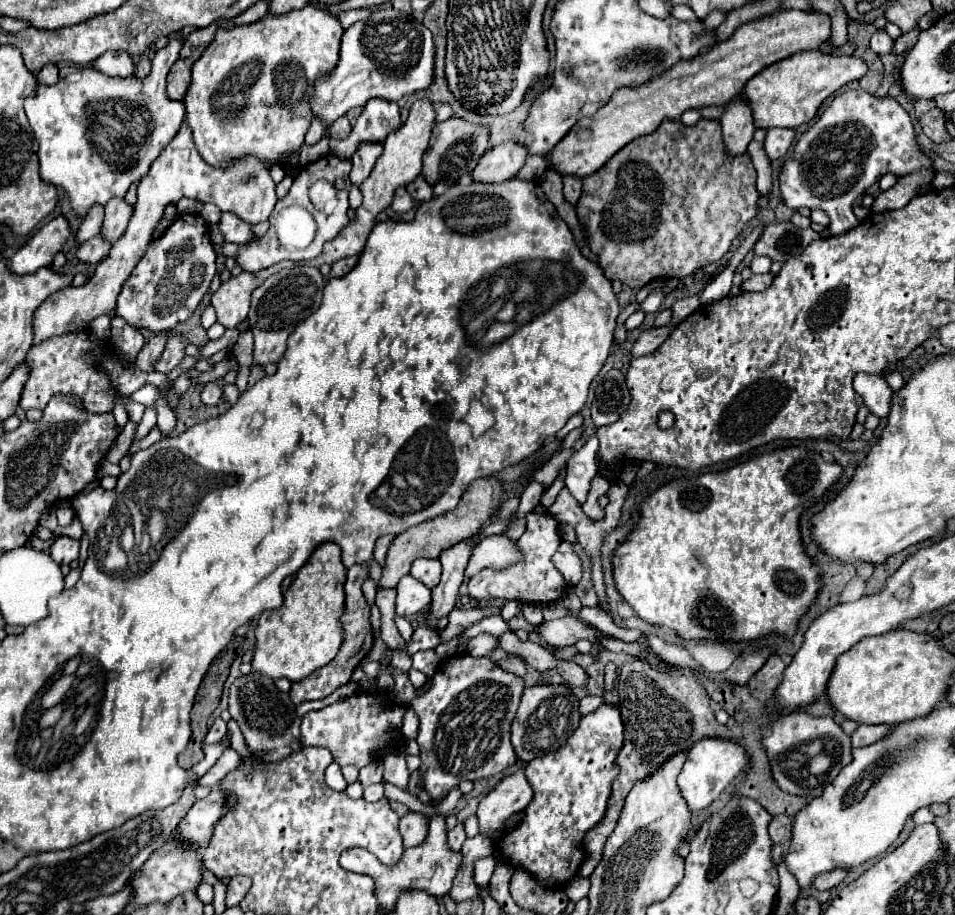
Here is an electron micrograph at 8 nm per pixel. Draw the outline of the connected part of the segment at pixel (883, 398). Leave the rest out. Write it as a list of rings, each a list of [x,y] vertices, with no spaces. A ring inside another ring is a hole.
[[[859,374],[853,380],[853,388],[857,394],[863,396],[865,406],[871,410],[871,414],[879,418],[887,418],[891,412],[891,400],[893,400],[893,390],[881,376],[873,374]]]

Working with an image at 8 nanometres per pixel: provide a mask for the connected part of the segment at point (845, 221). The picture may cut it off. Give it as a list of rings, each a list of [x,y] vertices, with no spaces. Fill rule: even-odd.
[[[849,90],[835,96],[835,100],[825,108],[819,120],[799,138],[793,154],[787,158],[787,162],[781,168],[779,186],[785,206],[789,206],[791,210],[799,210],[799,208],[823,210],[829,216],[829,236],[837,236],[849,232],[859,224],[853,213],[853,204],[883,174],[891,172],[897,178],[901,178],[925,170],[935,172],[935,164],[925,152],[921,152],[909,114],[893,98],[877,98],[873,94],[867,94],[865,90]]]

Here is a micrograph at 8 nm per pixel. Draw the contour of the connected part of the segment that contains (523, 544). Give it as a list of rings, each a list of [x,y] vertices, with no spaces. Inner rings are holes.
[[[535,510],[529,512],[525,516],[525,520],[527,520],[527,530],[517,540],[517,550],[523,554],[523,560],[517,562],[517,564],[511,564],[509,568],[501,568],[501,570],[493,570],[493,568],[481,570],[467,584],[469,598],[473,598],[473,600],[503,598],[503,600],[517,600],[517,602],[523,602],[523,604],[549,606],[563,596],[565,578],[551,562],[551,556],[555,554],[555,550],[561,544],[559,522],[549,512],[539,514]]]

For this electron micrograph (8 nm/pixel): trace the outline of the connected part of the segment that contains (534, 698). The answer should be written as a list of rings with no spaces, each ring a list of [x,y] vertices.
[[[567,684],[527,686],[511,728],[511,742],[515,746],[517,758],[531,762],[533,758],[555,752],[573,734],[573,730],[579,726],[579,720],[579,698],[571,694],[571,688]]]

